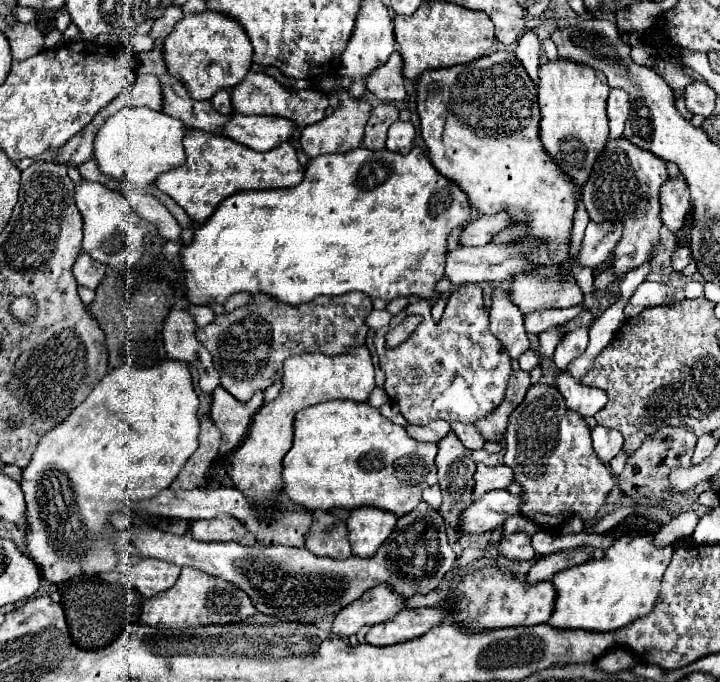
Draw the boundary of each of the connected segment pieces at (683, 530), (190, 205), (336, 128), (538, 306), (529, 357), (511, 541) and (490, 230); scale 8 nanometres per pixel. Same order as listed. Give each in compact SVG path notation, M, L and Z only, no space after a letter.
M688 510L688 512L680 512L676 518L672 518L670 524L662 526L654 535L654 542L658 546L666 546L666 544L672 544L680 538L686 538L694 532L698 524L698 514L694 510Z
M188 130L184 136L186 162L160 174L156 186L174 198L196 224L204 224L218 204L242 190L270 190L294 188L304 178L304 168L296 160L290 142L280 144L270 152L256 152L244 144L228 140L224 134L208 134L202 130Z
M338 89L335 91L340 98L340 108L334 110L330 116L326 116L324 120L316 122L316 124L310 124L302 130L300 134L300 144L302 144L302 150L308 158L316 158L320 154L330 154L330 152L348 152L348 150L354 150L362 144L362 132L364 132L364 124L370 116L370 104L362 98L362 100L354 100L354 98L348 98L346 91Z
M534 274L516 276L512 280L510 298L524 312L536 312L544 308L570 308L582 304L582 290L572 280L562 282L560 276L552 276L548 280L538 278Z
M526 350L520 358L518 358L518 362L520 362L520 368L522 370L526 370L526 372L530 372L534 366L538 366L538 356L536 356L536 352L534 350Z
M516 532L502 540L500 554L510 560L534 560L536 552L532 548L532 540L524 532Z
M498 212L492 216L478 216L464 228L462 244L464 246L484 246L492 242L492 238L512 224L512 216L508 212Z

